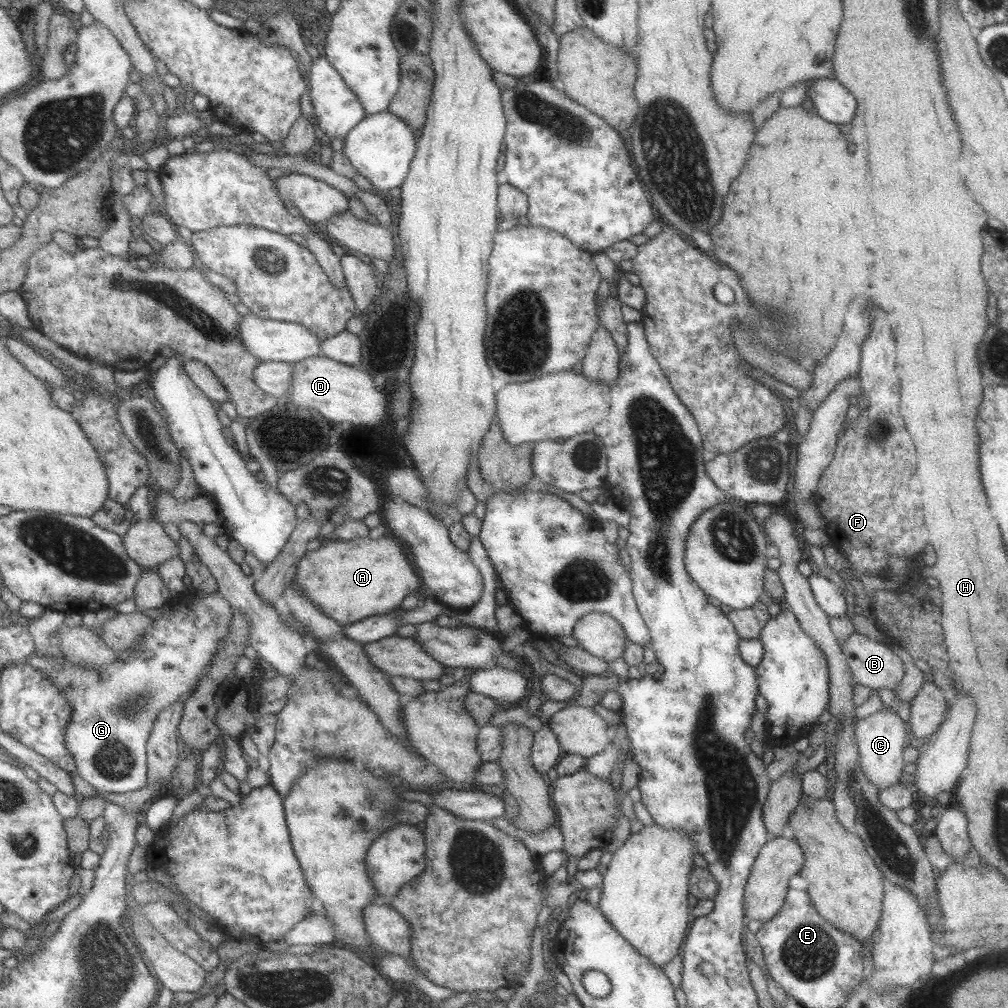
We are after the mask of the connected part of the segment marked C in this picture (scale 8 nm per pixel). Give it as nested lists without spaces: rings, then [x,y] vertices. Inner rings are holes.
[[[881,710],[875,714],[856,720],[854,726],[855,742],[857,743],[859,765],[863,775],[877,790],[893,786],[899,780],[902,769],[902,750],[907,743],[907,724],[891,710]]]

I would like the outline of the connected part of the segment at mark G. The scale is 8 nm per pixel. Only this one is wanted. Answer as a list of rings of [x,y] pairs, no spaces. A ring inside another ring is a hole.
[[[217,590],[214,593],[210,593],[205,597],[198,596],[195,592],[185,592],[183,595],[175,595],[170,600],[169,608],[172,609],[171,612],[167,614],[163,613],[158,616],[152,627],[147,629],[147,632],[143,635],[143,638],[140,640],[140,643],[136,646],[135,649],[131,649],[128,651],[123,651],[120,653],[120,660],[117,659],[115,662],[108,664],[106,667],[86,667],[79,664],[74,664],[73,662],[58,661],[57,664],[51,659],[44,657],[43,655],[39,655],[38,653],[32,654],[30,656],[29,663],[35,667],[36,670],[39,670],[44,676],[50,678],[53,683],[55,683],[55,687],[59,688],[59,691],[63,693],[65,699],[71,703],[71,707],[73,707],[73,722],[69,724],[67,728],[67,732],[65,732],[65,742],[67,743],[67,749],[69,749],[69,753],[75,757],[77,760],[77,773],[79,773],[83,779],[90,782],[97,790],[103,792],[131,792],[131,790],[139,791],[143,789],[148,784],[148,771],[149,771],[149,760],[148,760],[148,740],[149,737],[153,733],[153,729],[155,729],[155,723],[157,723],[157,719],[159,719],[159,715],[165,711],[165,709],[169,709],[169,707],[173,707],[175,703],[179,703],[179,699],[183,697],[183,695],[187,695],[189,691],[196,691],[196,688],[199,687],[199,683],[204,680],[204,676],[208,674],[210,668],[212,668],[212,664],[214,664],[214,660],[216,660],[216,656],[218,656],[218,652],[224,648],[226,645],[226,638],[228,638],[229,633],[232,632],[232,620],[235,616],[233,605],[231,604],[229,599],[225,598],[225,595]]]

